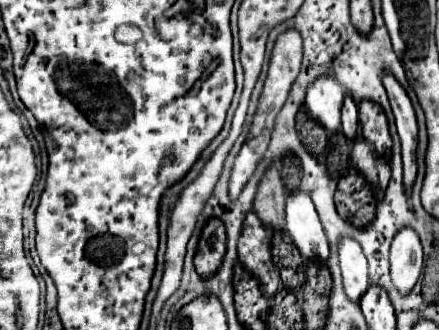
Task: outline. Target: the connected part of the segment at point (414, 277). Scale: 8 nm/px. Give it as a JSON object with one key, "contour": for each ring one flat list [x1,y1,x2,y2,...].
{"contour":[[402,229,390,247,390,279,400,295,416,285,422,273,422,245,412,229]]}

